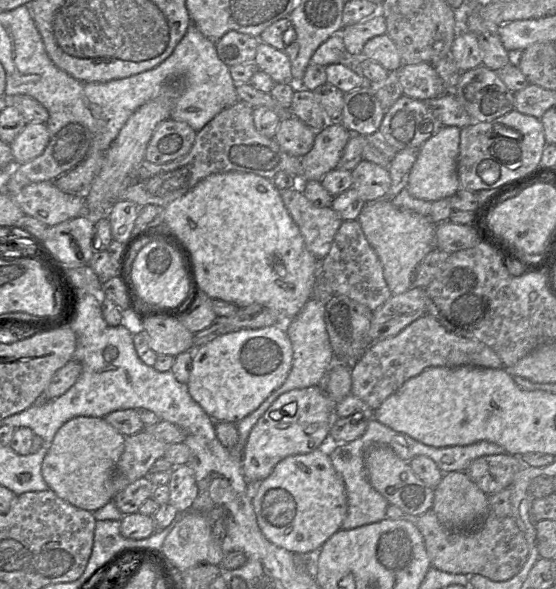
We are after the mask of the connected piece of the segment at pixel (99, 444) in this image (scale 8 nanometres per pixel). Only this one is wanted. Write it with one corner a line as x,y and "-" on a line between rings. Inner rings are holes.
77,416
56,433
42,463
42,476
58,497
73,506
95,512
112,501
114,471
124,451
125,436
104,418

